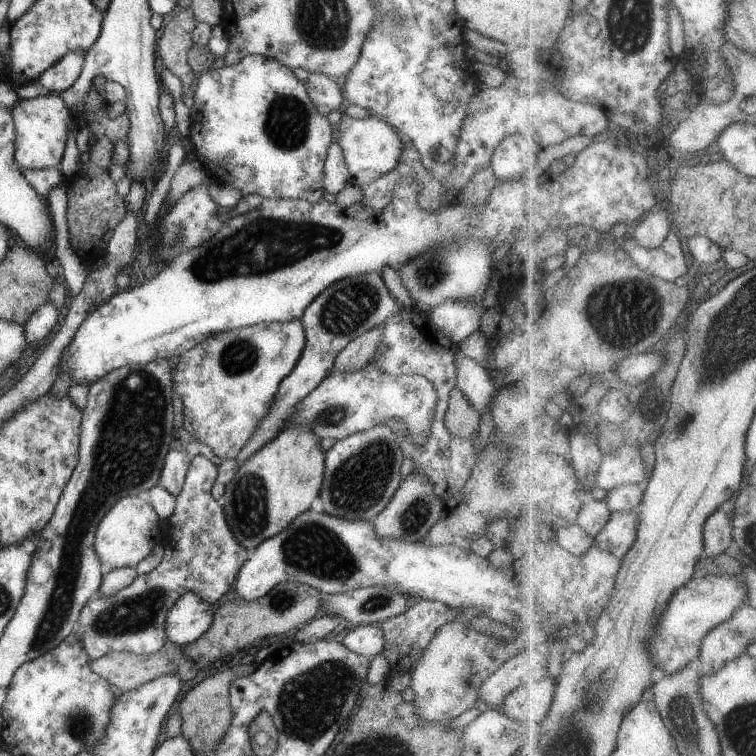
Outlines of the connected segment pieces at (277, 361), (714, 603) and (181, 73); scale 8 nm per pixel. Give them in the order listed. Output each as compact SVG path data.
M301 320L269 322L249 327L235 328L223 333L214 333L200 344L183 352L173 362L173 390L184 405L184 428L194 438L209 446L222 460L235 459L240 449L252 436L259 420L270 410L279 384L293 371L306 342Z
M708 574L706 578L690 581L673 598L659 625L657 638L651 641L651 651L657 660L657 668L672 674L700 659L705 638L710 632L728 623L742 607L750 605L750 602L751 588L742 575Z
M182 4L182 10L166 26L162 37L157 39L158 56L162 58L164 68L178 76L184 86L192 86L196 74L187 61L187 54L195 44L193 30L197 27L193 10Z

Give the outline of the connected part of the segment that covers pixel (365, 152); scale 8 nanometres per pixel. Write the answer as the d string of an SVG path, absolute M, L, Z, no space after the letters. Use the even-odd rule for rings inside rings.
M344 114L338 126L336 126L336 129L339 129L341 132L338 144L340 148L342 148L343 157L353 181L370 184L378 180L381 176L393 171L401 159L401 154L405 146L399 137L399 132L391 124L388 124L387 120L374 115L366 117L365 119L355 119Z

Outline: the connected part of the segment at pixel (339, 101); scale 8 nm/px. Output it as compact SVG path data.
M310 73L304 84L313 108L323 117L327 117L332 111L342 110L346 100L334 79L328 75Z

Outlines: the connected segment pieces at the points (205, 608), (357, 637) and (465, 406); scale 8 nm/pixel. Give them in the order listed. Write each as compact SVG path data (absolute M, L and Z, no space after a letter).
M193 592L183 594L167 612L167 640L181 647L192 644L210 628L214 609Z
M358 625L347 632L341 643L357 655L372 660L385 649L385 636L380 625Z
M457 387L451 390L451 399L447 413L443 418L445 427L459 440L473 440L478 432L481 414L472 408L464 393Z

